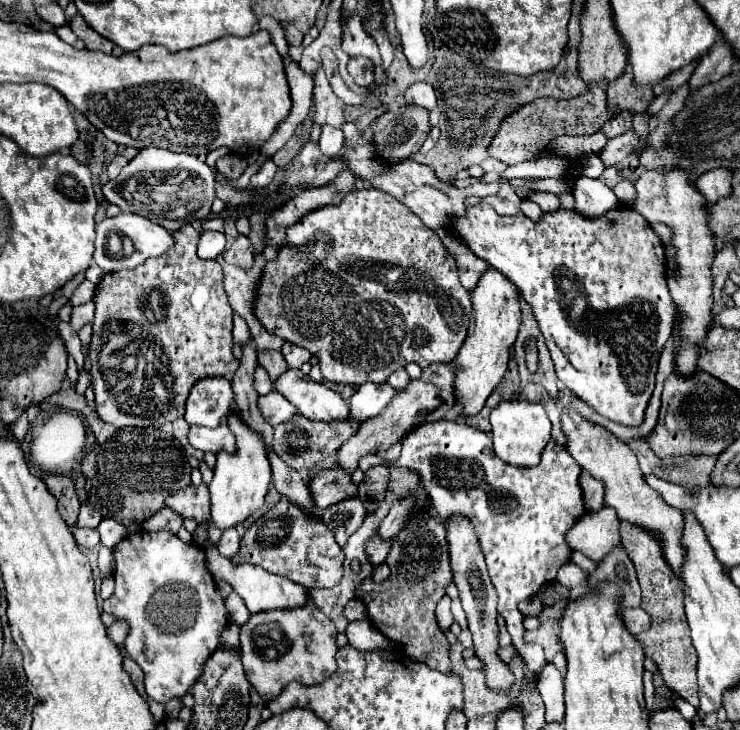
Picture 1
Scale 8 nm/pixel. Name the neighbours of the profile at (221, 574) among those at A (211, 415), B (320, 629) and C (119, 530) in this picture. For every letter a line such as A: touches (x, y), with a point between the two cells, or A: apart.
A: apart
B: touches (281, 608)
C: apart

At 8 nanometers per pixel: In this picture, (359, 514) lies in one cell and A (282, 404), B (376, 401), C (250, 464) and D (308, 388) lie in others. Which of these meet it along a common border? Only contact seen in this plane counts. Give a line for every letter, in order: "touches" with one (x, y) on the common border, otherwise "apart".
A: apart
B: apart
C: apart
D: apart

